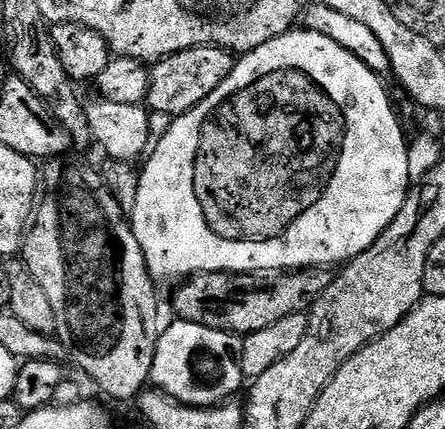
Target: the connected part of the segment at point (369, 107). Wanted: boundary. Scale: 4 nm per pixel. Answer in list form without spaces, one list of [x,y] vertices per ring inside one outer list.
[[[292,29],[287,34],[277,37],[273,41],[269,41],[257,49],[246,52],[236,62],[235,67],[229,73],[229,77],[225,77],[225,81],[221,81],[221,85],[217,85],[217,89],[213,89],[213,93],[209,93],[209,97],[205,97],[205,101],[201,101],[201,105],[197,105],[183,115],[170,120],[171,128],[160,137],[159,144],[154,144],[153,150],[146,156],[146,159],[148,158],[147,164],[142,164],[139,172],[137,201],[133,205],[133,209],[129,212],[129,222],[133,233],[137,237],[137,245],[141,245],[141,253],[145,253],[145,261],[147,262],[147,268],[152,279],[156,281],[162,281],[162,279],[183,281],[192,275],[204,275],[206,271],[234,271],[238,273],[241,271],[298,271],[309,267],[325,267],[331,269],[334,268],[334,263],[346,265],[351,260],[356,259],[361,253],[369,250],[377,241],[377,237],[381,237],[381,233],[385,233],[388,225],[395,220],[397,213],[401,213],[401,205],[405,205],[405,197],[413,183],[409,175],[409,139],[403,136],[403,127],[399,124],[399,119],[395,116],[394,109],[391,108],[391,99],[387,96],[387,91],[383,88],[383,83],[384,80],[376,75],[373,69],[369,69],[369,65],[365,65],[353,53],[349,53],[349,49],[341,49],[341,45],[337,45],[337,41],[329,41],[329,37],[325,37],[321,33],[313,33],[306,29]]]

